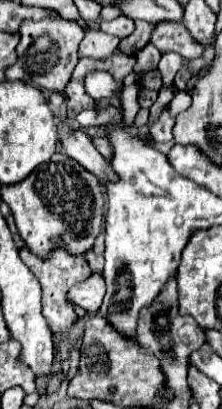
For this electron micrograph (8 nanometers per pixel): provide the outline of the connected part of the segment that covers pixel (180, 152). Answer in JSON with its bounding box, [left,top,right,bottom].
[168,144,206,182]

